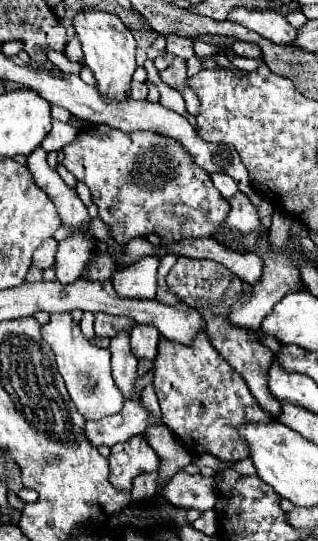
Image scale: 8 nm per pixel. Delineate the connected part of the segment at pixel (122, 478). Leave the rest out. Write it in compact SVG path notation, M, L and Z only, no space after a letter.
M136 435L124 443L114 445L108 461L110 461L110 483L122 493L132 491L132 481L140 473L156 471L160 465L156 451L150 447L144 435Z

